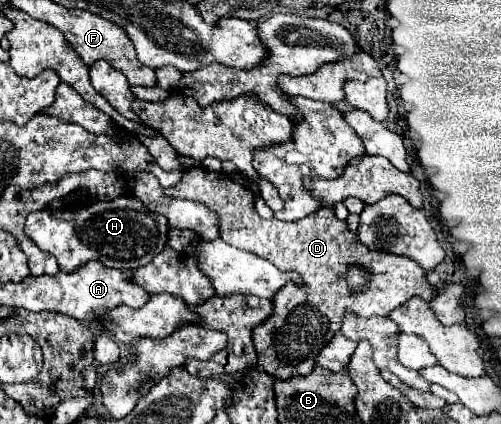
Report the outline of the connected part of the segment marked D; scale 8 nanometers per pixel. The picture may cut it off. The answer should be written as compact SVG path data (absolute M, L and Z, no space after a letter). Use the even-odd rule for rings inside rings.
M203 166L183 170L181 182L167 188L165 194L205 204L219 216L219 232L227 244L253 252L279 270L293 270L303 276L301 288L289 282L273 296L271 316L253 328L259 368L279 380L309 374L317 362L317 354L341 328L341 320L347 312L363 318L389 316L391 310L405 304L411 296L421 296L423 300L433 296L431 284L425 280L427 272L421 270L417 262L405 256L369 250L357 240L357 234L347 230L345 222L335 218L333 208L319 208L295 222L263 220L255 210L253 194L249 194L243 184L235 182L225 172L213 172ZM351 266L363 266L369 274L361 290L351 290L347 284Z

